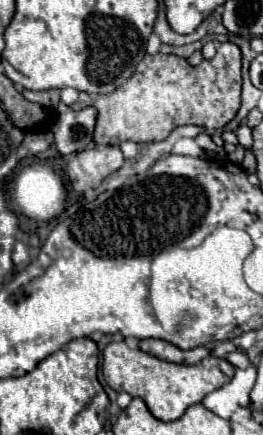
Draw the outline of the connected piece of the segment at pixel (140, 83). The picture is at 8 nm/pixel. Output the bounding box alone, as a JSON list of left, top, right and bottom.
[71,43,241,145]

